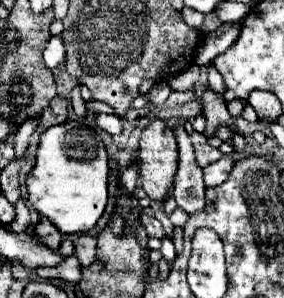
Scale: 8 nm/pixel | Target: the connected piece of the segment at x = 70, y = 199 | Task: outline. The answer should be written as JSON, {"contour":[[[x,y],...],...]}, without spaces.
{"contour":[[[83,120],[51,126],[41,134],[37,160],[27,176],[33,208],[49,218],[63,234],[89,232],[107,206],[107,152],[95,128]]]}

